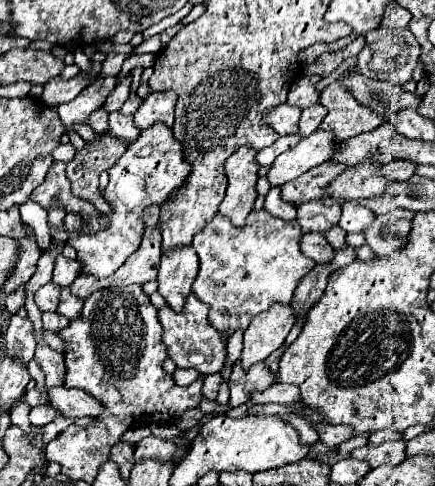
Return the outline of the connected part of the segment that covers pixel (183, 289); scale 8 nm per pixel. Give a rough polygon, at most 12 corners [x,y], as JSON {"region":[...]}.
{"region":[[192,245],[162,255],[158,291],[182,311],[198,275]]}

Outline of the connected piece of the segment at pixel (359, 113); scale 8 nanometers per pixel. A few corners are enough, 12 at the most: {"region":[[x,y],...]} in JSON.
{"region":[[332,81],[320,103],[320,129],[336,139],[372,131],[384,119],[362,107],[352,91]]}

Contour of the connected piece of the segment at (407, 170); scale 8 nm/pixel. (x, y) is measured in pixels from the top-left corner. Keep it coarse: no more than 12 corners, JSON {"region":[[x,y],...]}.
{"region":[[394,159],[384,167],[386,179],[406,181],[414,175],[416,163]]}

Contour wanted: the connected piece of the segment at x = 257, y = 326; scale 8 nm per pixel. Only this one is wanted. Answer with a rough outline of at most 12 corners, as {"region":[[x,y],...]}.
{"region":[[274,303],[244,331],[240,363],[250,369],[282,347],[292,305]]}

